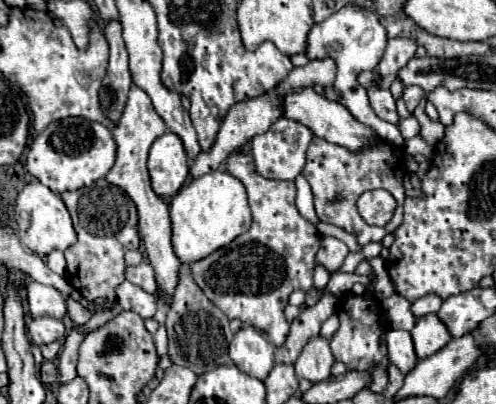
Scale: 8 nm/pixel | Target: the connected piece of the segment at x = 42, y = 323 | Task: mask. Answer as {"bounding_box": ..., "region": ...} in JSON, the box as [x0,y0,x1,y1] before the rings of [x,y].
{"bounding_box":[28,317,64,345],"region":[[[40,317],[40,319],[32,319],[32,323],[28,325],[28,335],[32,339],[34,345],[46,345],[52,341],[64,341],[64,323],[58,319],[50,319],[50,317]]]}

